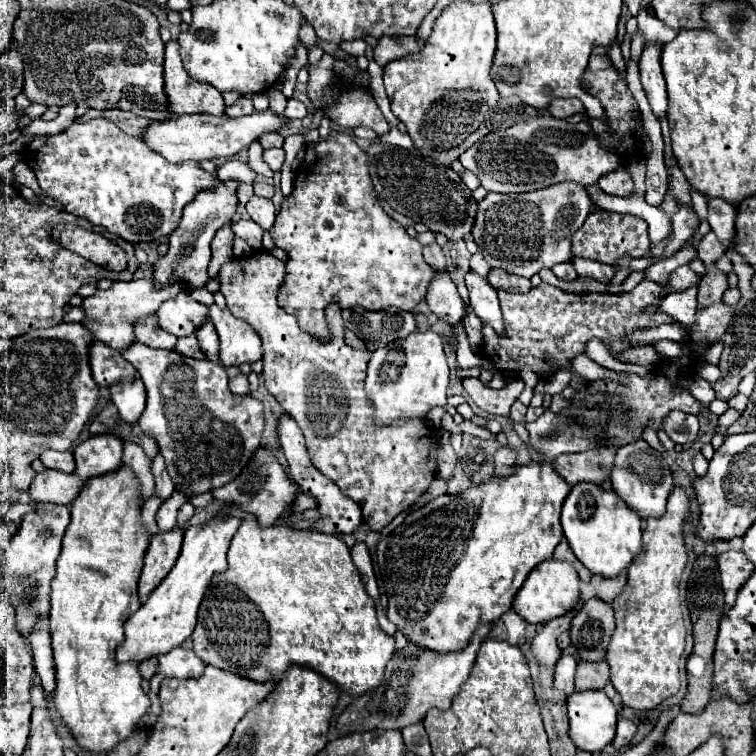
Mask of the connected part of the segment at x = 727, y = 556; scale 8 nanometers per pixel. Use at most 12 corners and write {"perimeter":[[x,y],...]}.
{"perimeter":[[742,552],[716,554],[726,606],[754,572]]}

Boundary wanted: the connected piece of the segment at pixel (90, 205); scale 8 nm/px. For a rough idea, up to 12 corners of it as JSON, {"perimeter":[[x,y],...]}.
{"perimeter":[[96,118],[20,152],[66,212],[130,244],[214,184]]}

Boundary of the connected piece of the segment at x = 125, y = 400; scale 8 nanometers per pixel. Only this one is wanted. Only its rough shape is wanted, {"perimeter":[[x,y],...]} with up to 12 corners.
{"perimeter":[[134,380],[112,384],[120,416],[132,424],[142,416],[146,388]]}

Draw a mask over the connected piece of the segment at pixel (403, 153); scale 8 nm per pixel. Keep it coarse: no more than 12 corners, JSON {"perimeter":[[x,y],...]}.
{"perimeter":[[378,140],[372,186],[394,212],[452,242],[476,200],[452,168]]}

